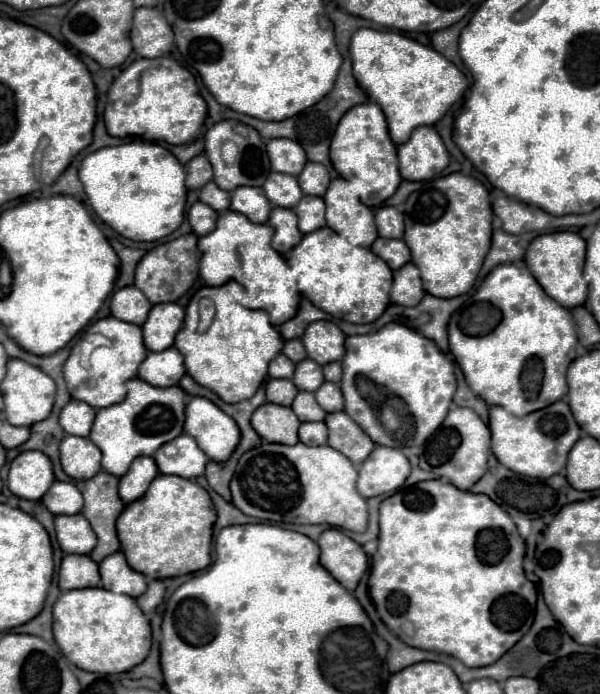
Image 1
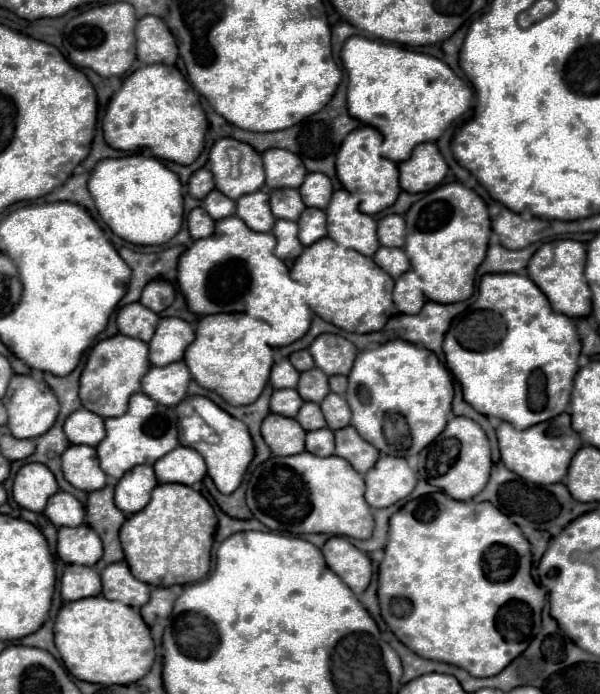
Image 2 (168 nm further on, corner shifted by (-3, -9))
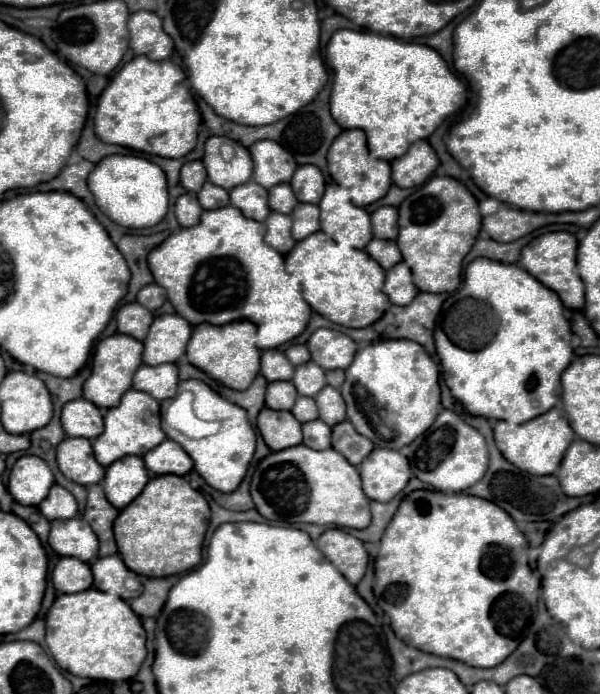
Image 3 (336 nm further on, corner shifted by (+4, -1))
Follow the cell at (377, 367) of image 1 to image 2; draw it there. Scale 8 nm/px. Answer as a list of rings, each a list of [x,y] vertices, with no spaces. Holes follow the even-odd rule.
[[[392,340],[374,350],[362,350],[356,356],[354,368],[348,376],[348,390],[344,396],[346,402],[350,404],[352,426],[358,430],[358,434],[366,442],[376,446],[380,454],[406,458],[408,454],[414,456],[420,450],[424,450],[424,446],[428,446],[444,430],[452,412],[454,386],[452,386],[450,372],[436,358],[436,354],[404,340]]]

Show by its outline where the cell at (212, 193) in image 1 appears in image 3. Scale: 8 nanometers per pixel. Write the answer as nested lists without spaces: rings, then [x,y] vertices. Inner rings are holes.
[[[205,182],[205,186],[199,192],[199,202],[205,210],[223,208],[229,204],[229,192],[221,186],[213,186],[211,182]]]

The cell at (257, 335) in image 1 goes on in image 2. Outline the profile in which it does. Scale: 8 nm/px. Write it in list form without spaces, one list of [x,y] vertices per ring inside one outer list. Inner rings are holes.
[[[214,314],[202,316],[196,328],[196,340],[188,346],[184,362],[194,380],[220,394],[232,406],[252,404],[268,382],[272,368],[272,348],[266,344],[270,326],[248,314]]]

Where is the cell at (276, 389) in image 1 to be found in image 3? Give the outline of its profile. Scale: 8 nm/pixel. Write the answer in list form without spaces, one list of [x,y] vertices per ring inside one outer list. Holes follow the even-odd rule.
[[[271,382],[267,386],[265,402],[267,402],[267,408],[271,410],[291,410],[297,396],[299,394],[291,382]]]

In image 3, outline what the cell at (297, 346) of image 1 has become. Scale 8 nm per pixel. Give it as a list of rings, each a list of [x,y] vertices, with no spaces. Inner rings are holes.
[[[291,344],[285,350],[285,356],[289,358],[289,362],[293,362],[293,366],[299,366],[301,362],[309,362],[311,360],[311,354],[309,354],[307,346],[303,346],[303,344]]]

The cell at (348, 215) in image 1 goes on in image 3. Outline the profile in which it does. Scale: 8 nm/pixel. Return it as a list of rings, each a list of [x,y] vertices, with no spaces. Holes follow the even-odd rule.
[[[329,184],[319,202],[319,210],[321,230],[337,244],[363,250],[373,238],[369,214],[347,198],[345,188]]]

